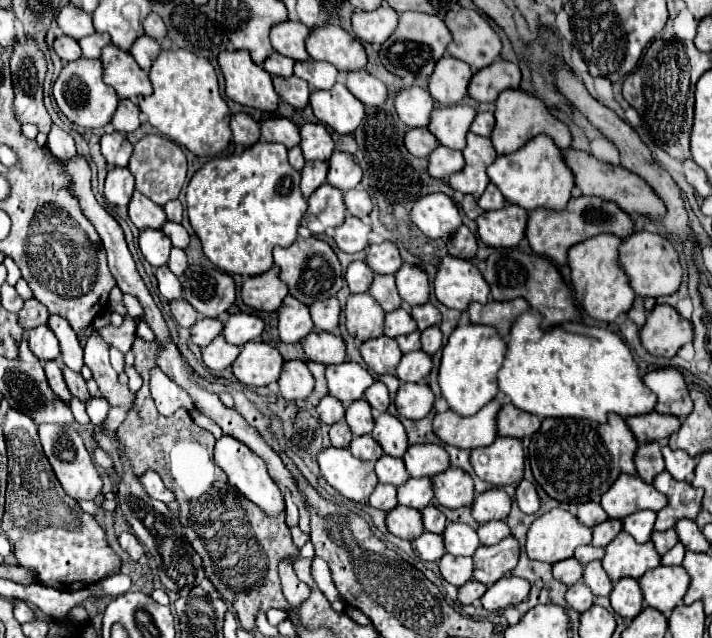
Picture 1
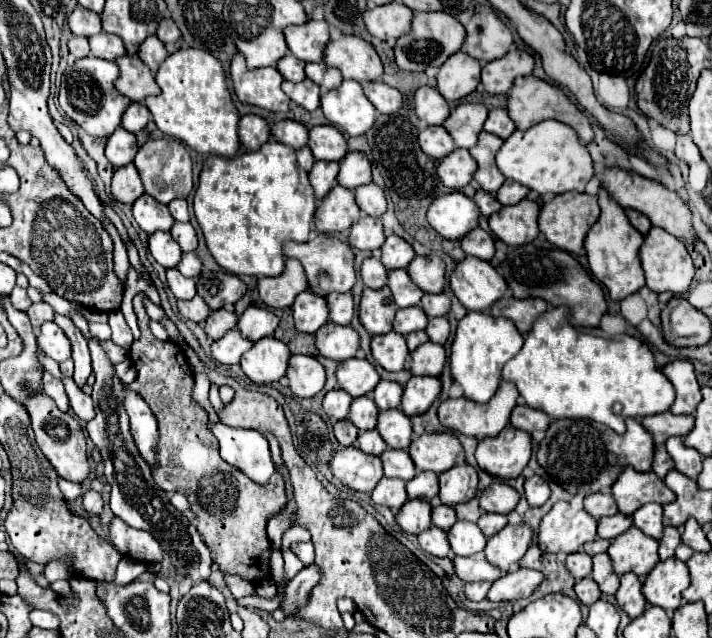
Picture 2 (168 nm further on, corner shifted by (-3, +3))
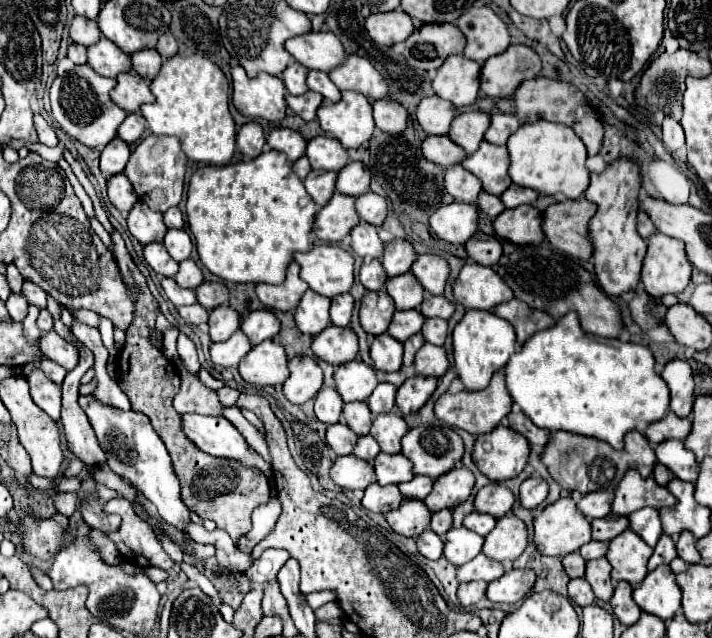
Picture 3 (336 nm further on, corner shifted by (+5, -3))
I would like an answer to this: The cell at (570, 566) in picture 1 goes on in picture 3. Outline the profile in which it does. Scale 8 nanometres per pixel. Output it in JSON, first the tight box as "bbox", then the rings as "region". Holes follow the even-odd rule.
{"bbox":[562,552,586,578],"region":[[[574,552],[574,554],[568,554],[562,558],[562,564],[564,564],[564,570],[570,578],[582,578],[584,576],[584,568],[586,568],[586,560]]]}

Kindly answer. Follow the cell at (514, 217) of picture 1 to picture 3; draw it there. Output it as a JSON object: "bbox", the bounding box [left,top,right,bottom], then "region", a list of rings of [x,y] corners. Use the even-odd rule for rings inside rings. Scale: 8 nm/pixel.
{"bbox":[494,206,544,244],"region":[[[518,206],[504,210],[494,220],[494,232],[500,240],[508,240],[512,244],[540,244],[544,232],[540,228],[542,212],[534,206]]]}

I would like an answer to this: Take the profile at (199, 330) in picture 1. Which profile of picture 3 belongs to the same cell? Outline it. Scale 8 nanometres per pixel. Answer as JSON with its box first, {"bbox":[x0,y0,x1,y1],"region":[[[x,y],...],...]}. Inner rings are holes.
{"bbox":[210,306,240,342],"region":[[[220,306],[210,312],[210,338],[212,342],[228,340],[240,328],[240,316],[230,306]]]}

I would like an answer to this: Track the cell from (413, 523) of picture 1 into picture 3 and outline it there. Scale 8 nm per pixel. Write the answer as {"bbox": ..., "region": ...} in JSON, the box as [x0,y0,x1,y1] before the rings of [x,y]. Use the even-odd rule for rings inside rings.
{"bbox":[386,500,432,538],"region":[[[402,500],[400,508],[386,514],[390,528],[402,536],[418,538],[430,524],[432,512],[420,500]]]}

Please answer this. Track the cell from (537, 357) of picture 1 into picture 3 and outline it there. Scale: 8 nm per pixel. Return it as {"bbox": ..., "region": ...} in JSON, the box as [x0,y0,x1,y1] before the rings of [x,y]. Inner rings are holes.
{"bbox":[504,312,670,450],"region":[[[576,312],[562,316],[552,328],[536,332],[526,344],[508,360],[504,366],[506,386],[512,400],[522,408],[522,412],[540,428],[550,432],[566,430],[584,436],[594,436],[608,442],[612,448],[620,450],[624,446],[624,434],[634,430],[638,422],[656,422],[664,418],[670,408],[670,394],[664,380],[654,370],[654,356],[646,346],[620,342],[606,344],[588,336],[578,322]]]}

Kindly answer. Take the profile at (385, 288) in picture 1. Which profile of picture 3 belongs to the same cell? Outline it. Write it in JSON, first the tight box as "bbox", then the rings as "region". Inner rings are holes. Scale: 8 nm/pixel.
{"bbox":[386,272,424,310],"region":[[[410,272],[388,278],[386,290],[392,296],[392,300],[396,302],[396,310],[418,310],[418,306],[422,304],[424,290],[420,288],[418,280]]]}

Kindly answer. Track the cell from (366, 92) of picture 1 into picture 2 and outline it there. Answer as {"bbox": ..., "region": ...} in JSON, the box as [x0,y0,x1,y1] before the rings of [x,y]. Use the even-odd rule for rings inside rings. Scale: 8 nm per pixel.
{"bbox":[362,82,402,114],"region":[[[366,82],[362,84],[364,94],[368,94],[368,100],[374,104],[374,108],[380,114],[396,114],[402,108],[402,94],[388,86],[386,82]]]}

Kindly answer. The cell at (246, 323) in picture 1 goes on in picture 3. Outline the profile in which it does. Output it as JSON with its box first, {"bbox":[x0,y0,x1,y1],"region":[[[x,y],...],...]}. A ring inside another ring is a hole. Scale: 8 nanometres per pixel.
{"bbox":[240,310,280,346],"region":[[[254,310],[242,320],[240,330],[248,336],[250,344],[256,346],[268,338],[274,338],[280,330],[280,322],[270,310]]]}

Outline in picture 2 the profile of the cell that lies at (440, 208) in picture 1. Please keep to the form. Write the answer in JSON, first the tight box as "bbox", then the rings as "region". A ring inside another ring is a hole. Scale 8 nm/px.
{"bbox":[428,192,480,240],"region":[[[450,192],[432,202],[428,208],[430,226],[448,240],[460,240],[478,226],[480,210],[472,198],[462,192]]]}

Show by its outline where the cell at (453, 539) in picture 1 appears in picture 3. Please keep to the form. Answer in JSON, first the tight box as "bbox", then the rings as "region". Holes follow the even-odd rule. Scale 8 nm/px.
{"bbox":[444,526,484,566],"region":[[[464,526],[462,528],[450,528],[444,534],[444,556],[454,566],[466,564],[474,556],[480,554],[482,542],[484,542],[482,536],[476,536],[472,530],[468,530]]]}

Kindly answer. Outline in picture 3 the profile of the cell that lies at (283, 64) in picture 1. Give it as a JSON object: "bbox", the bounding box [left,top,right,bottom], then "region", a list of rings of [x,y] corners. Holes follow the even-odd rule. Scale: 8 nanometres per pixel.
{"bbox":[282,62,308,96],"region":[[[298,62],[288,64],[288,68],[282,72],[282,82],[284,82],[284,86],[286,86],[286,90],[290,94],[300,96],[300,94],[304,94],[308,90],[308,86],[306,86],[306,72],[308,70],[302,64],[298,64]]]}

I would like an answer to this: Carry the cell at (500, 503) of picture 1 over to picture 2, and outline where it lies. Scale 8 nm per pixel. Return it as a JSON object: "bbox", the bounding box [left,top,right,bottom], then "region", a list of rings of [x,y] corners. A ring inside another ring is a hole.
{"bbox":[480,482,520,514],"region":[[[494,482],[494,484],[490,484],[482,492],[482,496],[480,496],[480,508],[484,512],[508,514],[508,512],[512,512],[516,508],[518,500],[520,500],[520,494],[512,486],[504,484],[504,482]]]}

